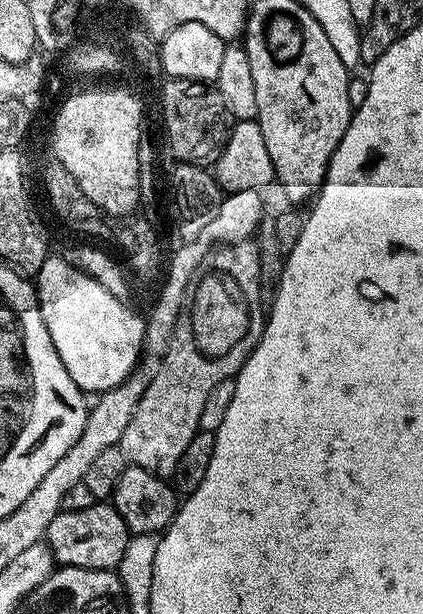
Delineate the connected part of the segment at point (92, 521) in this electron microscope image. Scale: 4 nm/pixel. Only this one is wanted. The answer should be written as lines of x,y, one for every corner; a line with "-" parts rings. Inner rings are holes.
96,502
88,509
61,511
49,522
45,543
51,549
56,565
65,568
118,569
125,546
131,541
132,532
125,526
114,504

